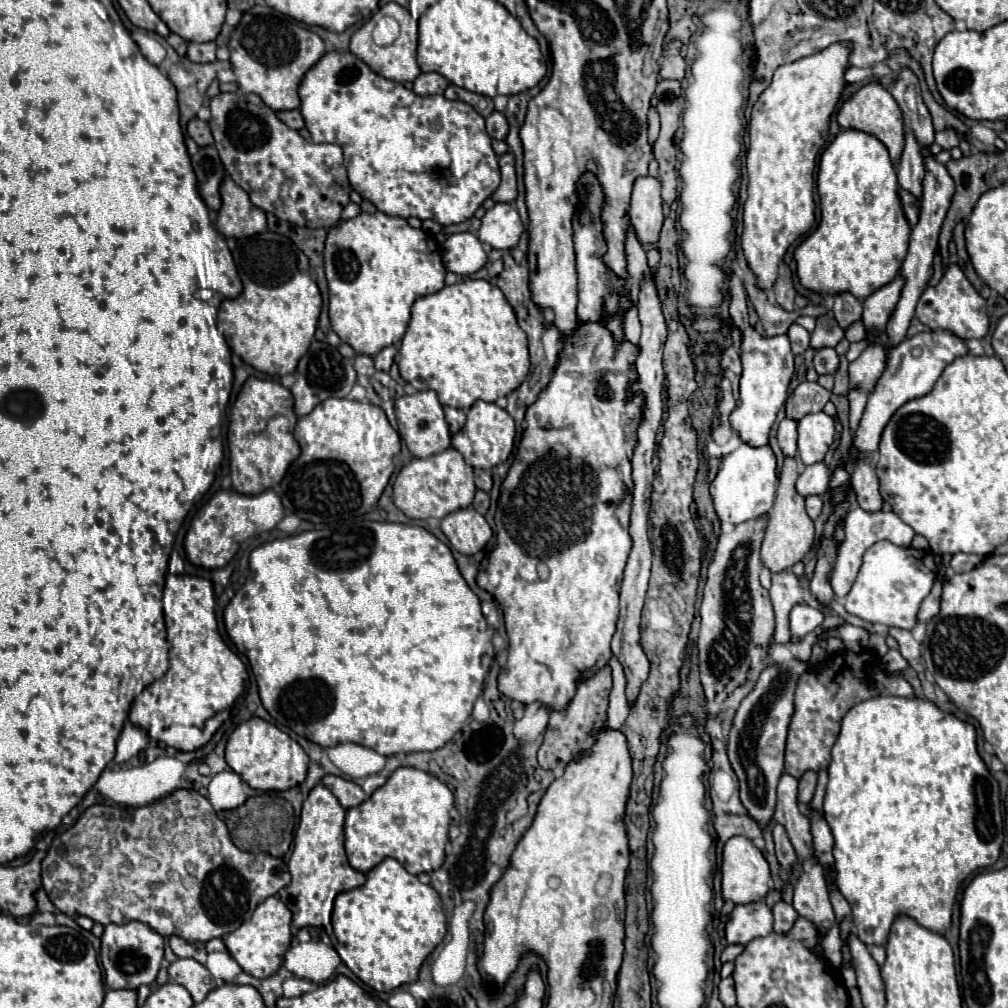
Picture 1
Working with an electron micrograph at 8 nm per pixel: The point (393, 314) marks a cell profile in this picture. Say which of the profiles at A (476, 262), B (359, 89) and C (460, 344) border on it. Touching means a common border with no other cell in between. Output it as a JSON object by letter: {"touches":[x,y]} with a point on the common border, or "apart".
{"A":{"touches":[441,259]},"B":{"touches":[391,215]},"C":{"touches":[411,307]}}

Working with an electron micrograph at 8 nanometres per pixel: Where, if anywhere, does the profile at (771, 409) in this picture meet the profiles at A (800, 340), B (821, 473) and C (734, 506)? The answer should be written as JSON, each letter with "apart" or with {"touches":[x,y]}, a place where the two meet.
{"A":{"touches":[790,344]},"B":"apart","C":{"touches":[753,445]}}

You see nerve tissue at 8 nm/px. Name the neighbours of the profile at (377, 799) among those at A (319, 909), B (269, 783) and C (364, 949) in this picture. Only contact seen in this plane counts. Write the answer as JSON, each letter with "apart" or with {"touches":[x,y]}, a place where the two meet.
{"A":{"touches":[344,847]},"B":"apart","C":{"touches":[395,860]}}

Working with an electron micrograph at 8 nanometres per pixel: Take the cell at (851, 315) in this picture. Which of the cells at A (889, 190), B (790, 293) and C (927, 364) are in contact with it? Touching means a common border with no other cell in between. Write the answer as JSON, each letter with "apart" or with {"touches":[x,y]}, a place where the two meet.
{"A":{"touches":[849,292]},"B":"apart","C":"apart"}

